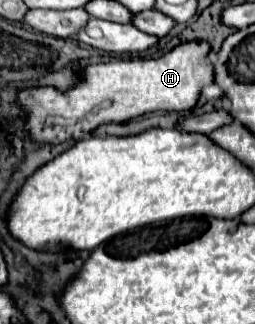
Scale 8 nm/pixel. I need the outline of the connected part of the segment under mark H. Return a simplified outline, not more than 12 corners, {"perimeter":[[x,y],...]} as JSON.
{"perimeter":[[211,45],[89,65],[67,93],[21,91],[39,143],[101,123],[191,111],[215,83]]}

